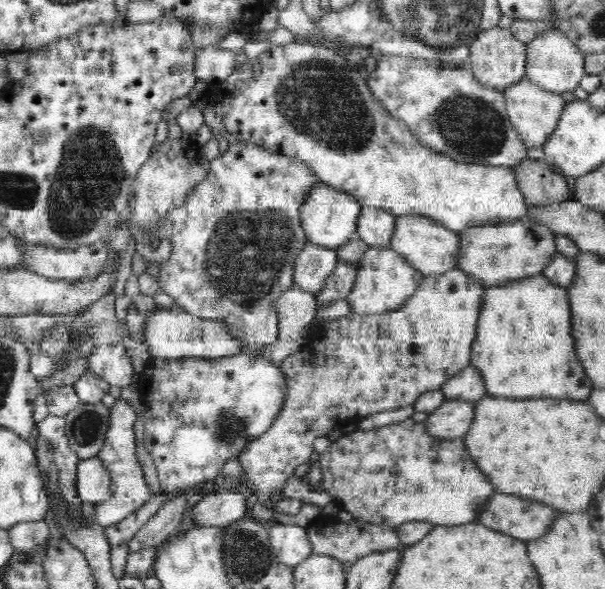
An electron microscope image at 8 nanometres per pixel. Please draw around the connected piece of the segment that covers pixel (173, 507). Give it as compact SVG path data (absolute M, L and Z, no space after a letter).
M184 495L167 500L162 508L151 516L126 544L129 554L143 550L147 546L153 546L162 539L163 535L171 534L171 530L179 526L185 504Z

